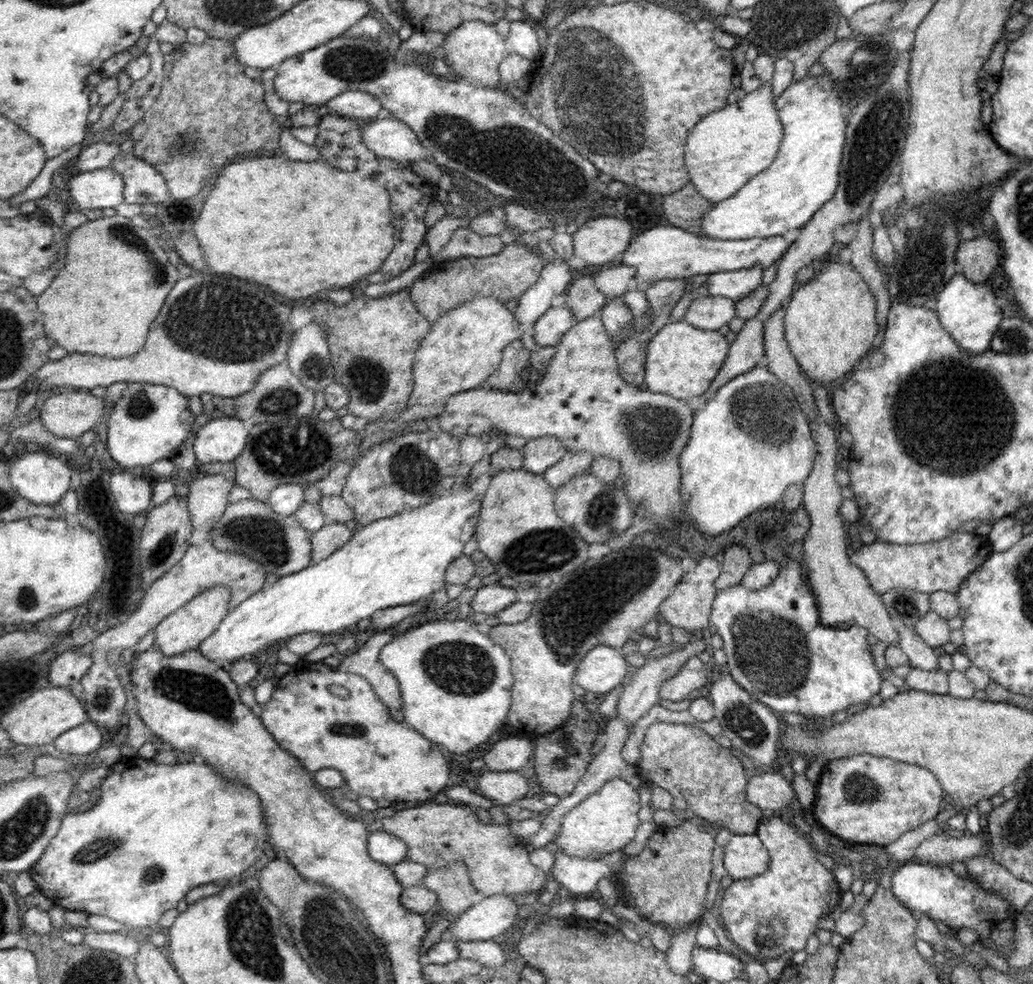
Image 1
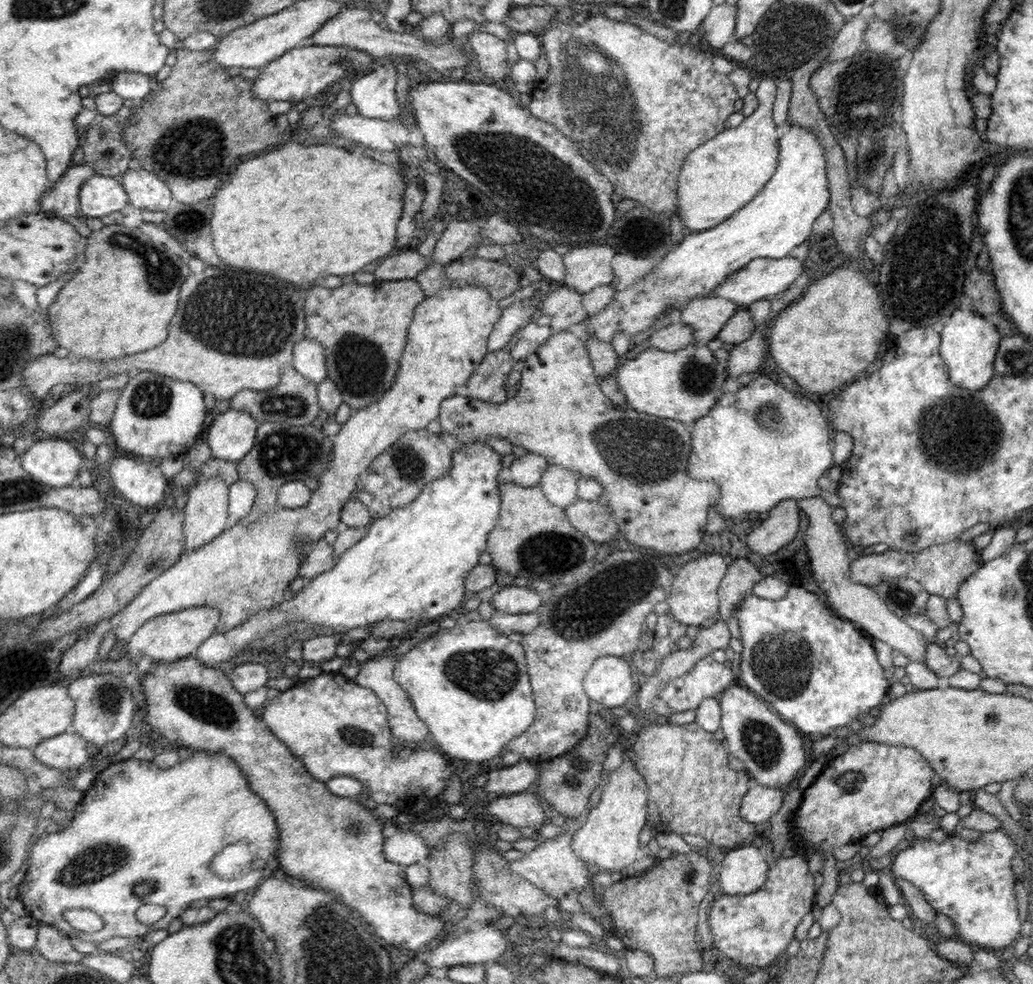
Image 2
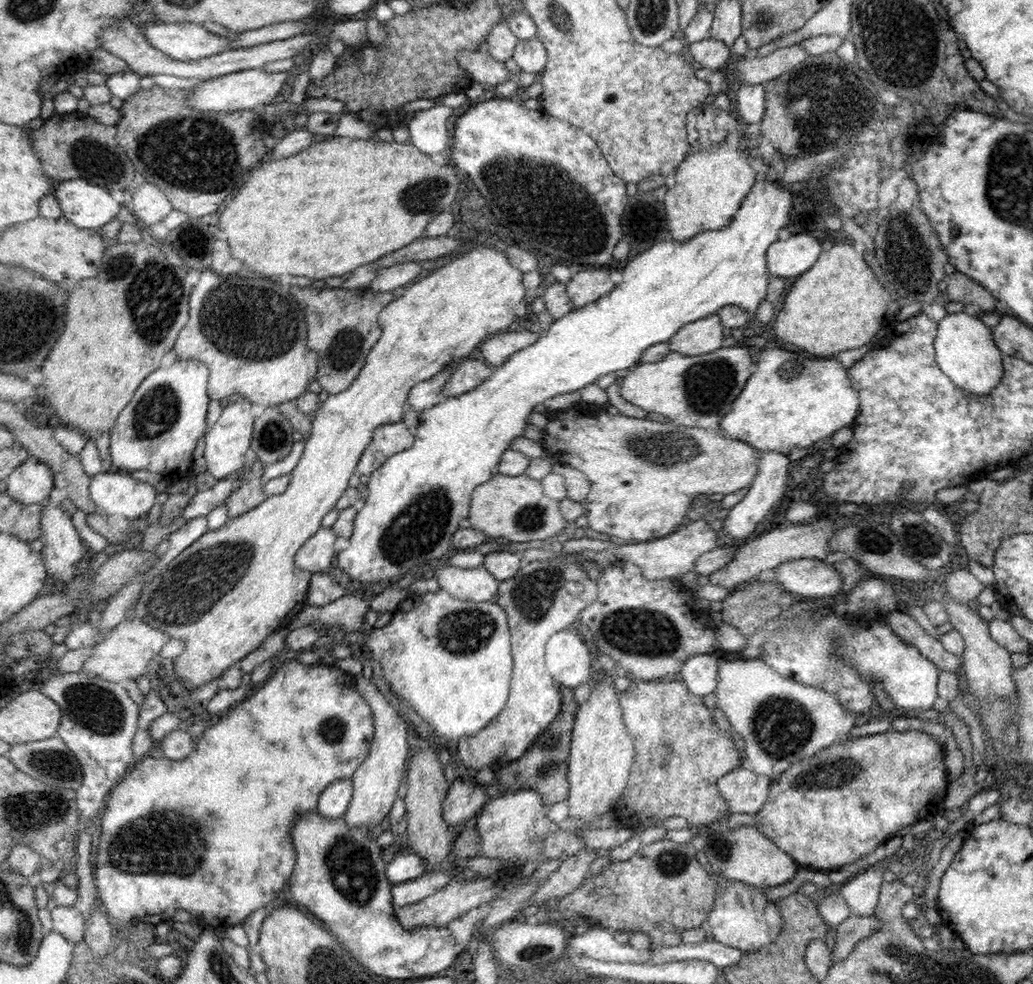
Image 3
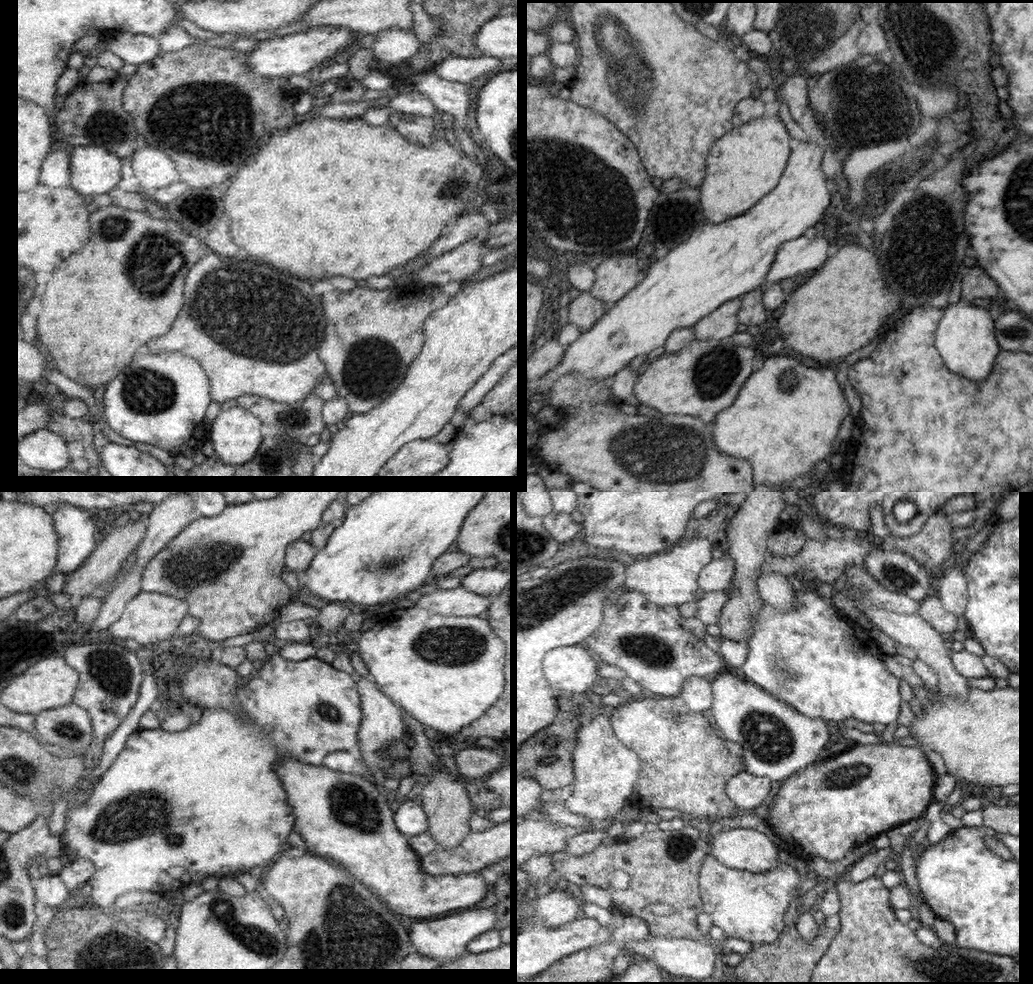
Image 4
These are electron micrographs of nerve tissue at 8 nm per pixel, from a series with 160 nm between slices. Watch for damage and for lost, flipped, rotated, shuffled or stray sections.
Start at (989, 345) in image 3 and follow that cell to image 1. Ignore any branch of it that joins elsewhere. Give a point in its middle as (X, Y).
(968, 311)

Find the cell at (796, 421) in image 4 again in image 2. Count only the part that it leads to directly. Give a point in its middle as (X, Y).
(763, 446)

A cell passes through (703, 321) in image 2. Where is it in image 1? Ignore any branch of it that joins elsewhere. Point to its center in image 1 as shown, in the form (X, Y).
(733, 285)

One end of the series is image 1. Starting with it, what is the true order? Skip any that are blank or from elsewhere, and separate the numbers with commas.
1, 2, 4, 3

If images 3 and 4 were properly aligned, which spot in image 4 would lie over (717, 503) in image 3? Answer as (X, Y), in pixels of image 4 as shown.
(706, 516)

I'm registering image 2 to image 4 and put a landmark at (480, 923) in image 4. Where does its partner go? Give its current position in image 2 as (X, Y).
(478, 955)

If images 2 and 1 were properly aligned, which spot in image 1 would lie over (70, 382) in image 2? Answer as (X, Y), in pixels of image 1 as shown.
(55, 387)

